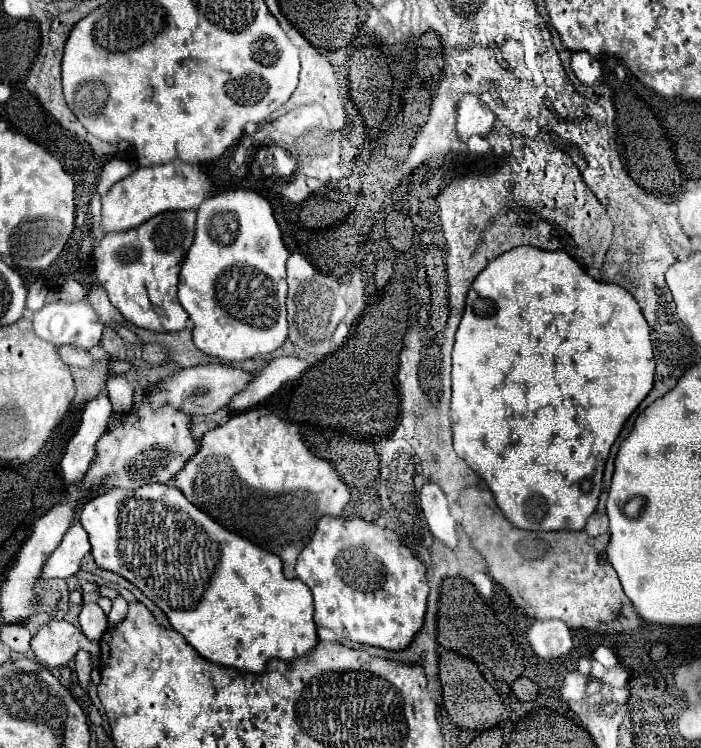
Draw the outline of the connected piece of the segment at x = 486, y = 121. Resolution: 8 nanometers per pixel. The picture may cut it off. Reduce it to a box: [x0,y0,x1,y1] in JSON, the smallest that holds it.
[456,96,494,142]

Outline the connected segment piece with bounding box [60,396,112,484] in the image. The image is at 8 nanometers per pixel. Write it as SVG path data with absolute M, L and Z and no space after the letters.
M98 396L86 406L82 414L82 424L78 432L70 438L66 452L60 460L62 476L66 482L80 484L84 480L86 470L98 456L96 442L106 432L110 414L112 414L112 404L108 396Z

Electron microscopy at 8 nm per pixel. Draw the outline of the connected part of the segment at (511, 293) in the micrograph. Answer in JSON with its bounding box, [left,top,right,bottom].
[452,246,654,530]

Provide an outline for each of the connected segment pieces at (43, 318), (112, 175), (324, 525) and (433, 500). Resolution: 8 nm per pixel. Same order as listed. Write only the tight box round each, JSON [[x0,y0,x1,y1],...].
[[32,298,104,348],[98,160,132,194],[296,516,428,650],[420,482,458,536]]

